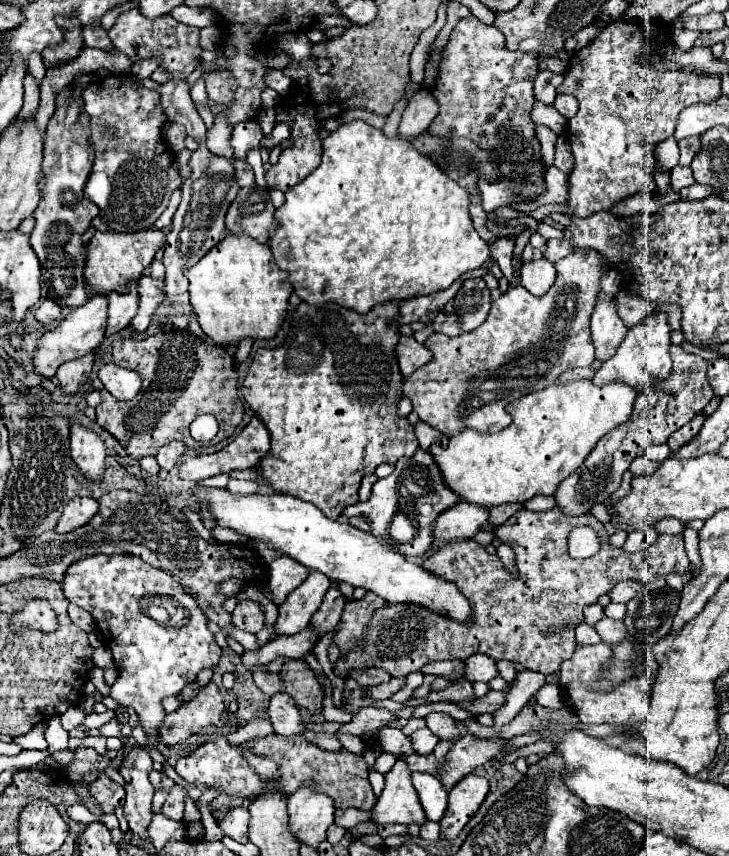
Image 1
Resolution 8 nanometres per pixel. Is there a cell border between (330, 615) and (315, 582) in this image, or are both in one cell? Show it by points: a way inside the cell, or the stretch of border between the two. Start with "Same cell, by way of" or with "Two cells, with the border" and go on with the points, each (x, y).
Two cells, with the border (310, 625), (314, 613), (320, 608), (332, 583)

